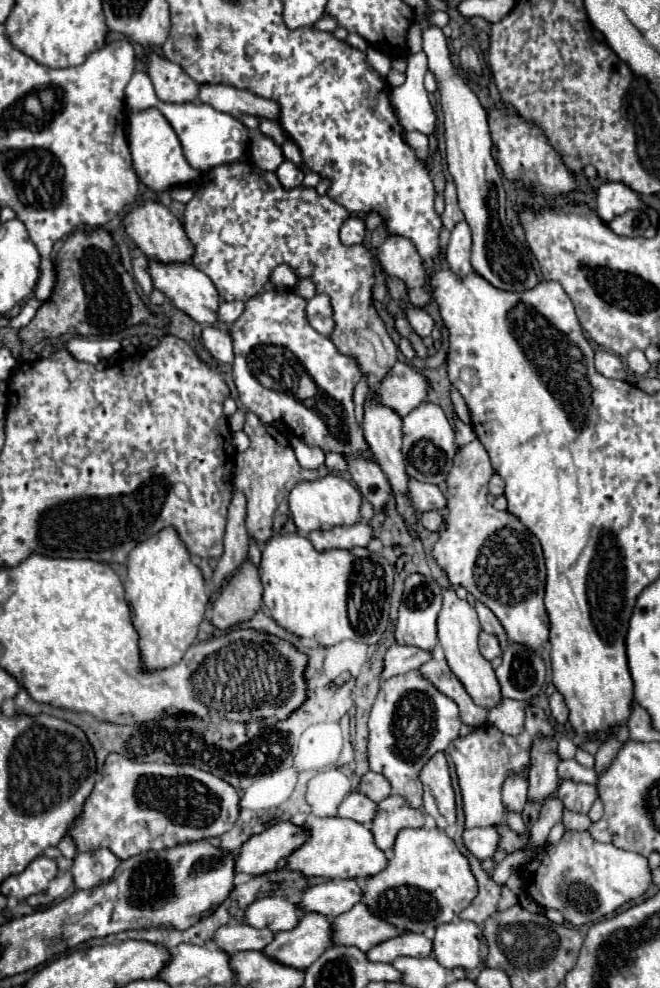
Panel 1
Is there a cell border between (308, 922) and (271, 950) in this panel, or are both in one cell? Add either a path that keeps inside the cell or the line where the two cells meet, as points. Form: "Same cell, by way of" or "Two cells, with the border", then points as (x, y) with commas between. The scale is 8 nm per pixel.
Same cell, by way of (292, 936), (275, 945)

